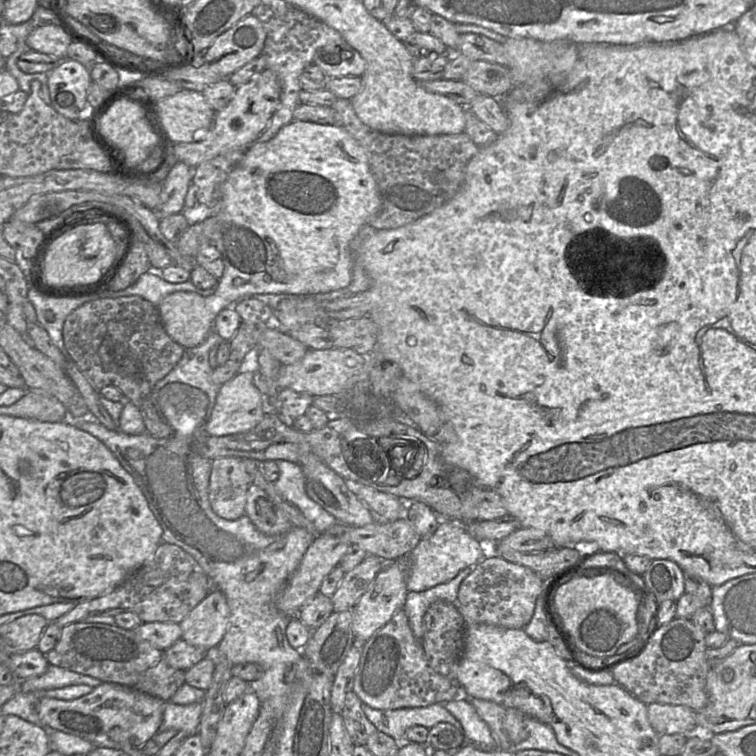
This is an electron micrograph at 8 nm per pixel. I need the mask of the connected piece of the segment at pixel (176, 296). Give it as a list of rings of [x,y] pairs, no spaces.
[[[292,120],[283,126],[269,141],[252,143],[240,162],[233,168],[226,181],[219,188],[219,199],[212,206],[212,216],[216,216],[215,232],[211,237],[213,244],[221,253],[224,262],[224,273],[218,279],[216,290],[209,296],[195,292],[176,291],[157,306],[161,323],[166,333],[183,348],[199,345],[212,329],[217,315],[225,308],[233,306],[242,298],[261,294],[314,295],[347,288],[352,281],[354,251],[352,243],[360,229],[369,223],[369,219],[381,209],[382,201],[376,181],[371,173],[368,157],[364,148],[345,129],[334,125],[323,125],[313,122]]]

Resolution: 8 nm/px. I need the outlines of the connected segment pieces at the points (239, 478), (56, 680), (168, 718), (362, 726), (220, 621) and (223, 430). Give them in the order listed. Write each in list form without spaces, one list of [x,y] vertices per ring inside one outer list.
[[[220,457],[211,461],[209,502],[213,511],[226,520],[245,514],[249,483],[243,458]]]
[[[49,664],[42,675],[19,681],[18,691],[35,692],[77,684],[86,684],[94,688],[96,684],[101,683],[102,681],[97,678]]]
[[[167,701],[164,703],[162,722],[157,732],[175,729],[188,735],[198,734],[202,710],[202,702],[179,705]]]
[[[354,691],[347,693],[341,716],[354,745],[365,746],[369,737],[378,731],[367,719],[362,709],[362,701]]]
[[[213,588],[179,623],[181,639],[207,651],[216,650],[230,618],[226,596]]]
[[[249,364],[219,387],[213,410],[204,425],[204,433],[209,436],[225,436],[247,432],[261,421],[265,412],[264,397],[254,383],[254,373]]]

